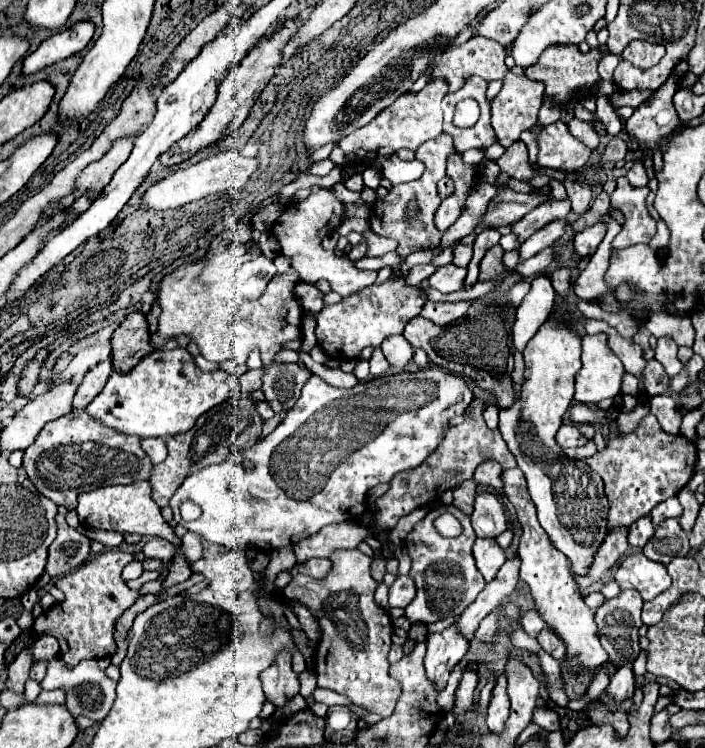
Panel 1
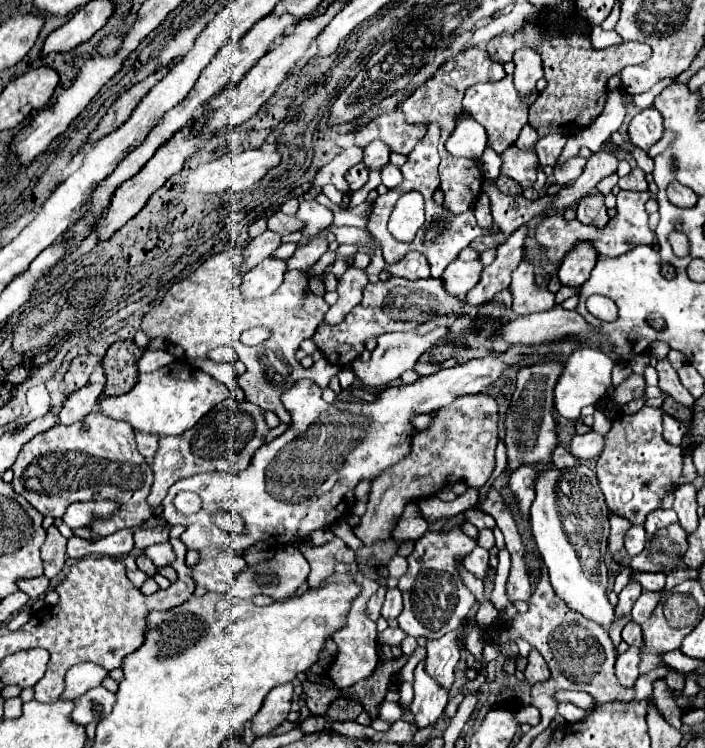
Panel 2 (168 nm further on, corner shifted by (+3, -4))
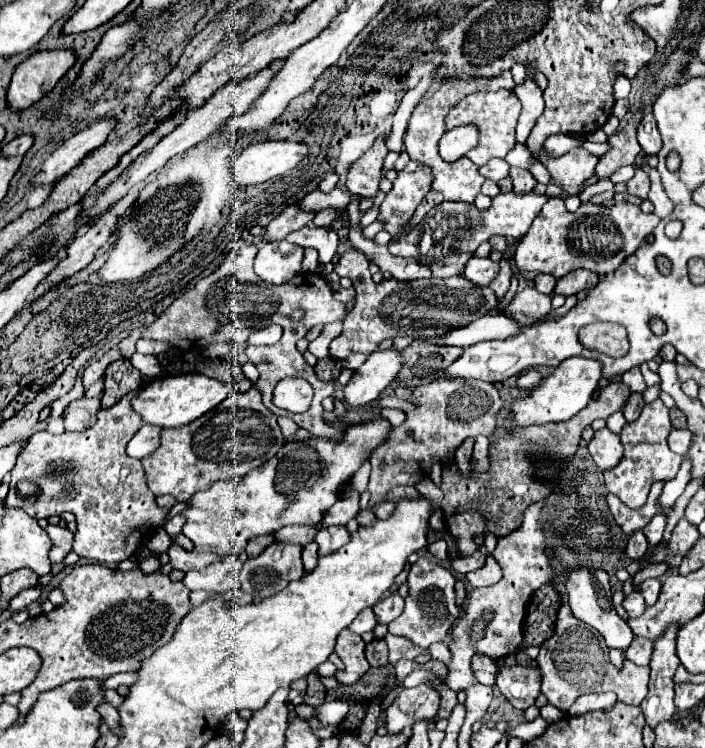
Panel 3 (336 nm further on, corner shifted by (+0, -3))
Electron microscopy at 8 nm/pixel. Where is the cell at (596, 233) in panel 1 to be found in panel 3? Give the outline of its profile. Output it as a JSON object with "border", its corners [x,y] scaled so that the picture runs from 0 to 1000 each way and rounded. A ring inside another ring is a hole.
{"border":[[[816,360],[810,362],[807,368],[790,373],[790,384],[787,384],[787,392],[796,392],[796,394],[816,394],[821,389],[833,389],[838,384],[844,384],[850,376],[850,368],[847,365],[838,365],[833,360]]]}

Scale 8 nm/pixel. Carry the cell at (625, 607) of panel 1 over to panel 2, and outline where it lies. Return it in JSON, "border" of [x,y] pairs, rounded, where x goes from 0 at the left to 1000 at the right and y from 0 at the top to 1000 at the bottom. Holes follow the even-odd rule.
{"border":[[[894,775],[891,783],[877,794],[877,810],[874,810],[874,824],[888,824],[896,816],[896,805],[911,794],[911,783],[902,775]]]}

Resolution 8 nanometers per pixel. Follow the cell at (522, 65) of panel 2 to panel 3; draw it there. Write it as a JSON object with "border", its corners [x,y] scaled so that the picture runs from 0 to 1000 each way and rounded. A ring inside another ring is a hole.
{"border":[[[748,87],[748,103],[739,114],[733,114],[728,122],[733,124],[736,135],[742,138],[739,154],[736,154],[736,164],[733,164],[733,191],[745,191],[759,162],[765,159],[765,154],[770,151],[770,122],[765,119],[765,114],[759,111],[759,87]]]}

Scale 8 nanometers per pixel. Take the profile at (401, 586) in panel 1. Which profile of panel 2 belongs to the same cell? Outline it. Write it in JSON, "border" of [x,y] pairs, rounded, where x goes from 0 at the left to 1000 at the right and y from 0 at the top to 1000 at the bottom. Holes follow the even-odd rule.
{"border":[[[553,786],[548,791],[548,802],[542,807],[542,824],[548,829],[553,829],[553,826],[565,826],[567,818],[570,818],[570,794],[565,786]]]}

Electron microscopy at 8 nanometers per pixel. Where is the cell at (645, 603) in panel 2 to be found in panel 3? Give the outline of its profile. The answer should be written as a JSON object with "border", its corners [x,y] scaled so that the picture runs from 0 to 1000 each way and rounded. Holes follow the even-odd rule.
{"border":[[[895,790],[895,793],[887,798],[884,811],[889,814],[889,822],[892,822],[895,828],[901,828],[901,825],[912,822],[912,817],[915,817],[915,803],[912,803],[912,795],[909,795],[906,790]]]}

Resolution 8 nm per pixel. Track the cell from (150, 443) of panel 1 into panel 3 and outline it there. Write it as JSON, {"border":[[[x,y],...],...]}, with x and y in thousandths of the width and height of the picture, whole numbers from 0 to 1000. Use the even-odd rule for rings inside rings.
{"border":[[[203,568],[191,584],[183,590],[180,595],[180,606],[191,614],[203,614],[209,608],[214,608],[223,598],[226,598],[226,579],[228,574],[220,568]]]}

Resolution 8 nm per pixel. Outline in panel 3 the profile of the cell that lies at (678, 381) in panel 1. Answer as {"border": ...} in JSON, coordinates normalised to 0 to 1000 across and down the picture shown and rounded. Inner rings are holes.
{"border":[[[906,491],[892,493],[892,496],[889,496],[889,499],[881,504],[881,509],[887,509],[887,512],[892,515],[892,520],[895,520],[895,523],[904,523],[904,525],[912,525],[912,523],[918,520],[918,512],[912,509]]]}

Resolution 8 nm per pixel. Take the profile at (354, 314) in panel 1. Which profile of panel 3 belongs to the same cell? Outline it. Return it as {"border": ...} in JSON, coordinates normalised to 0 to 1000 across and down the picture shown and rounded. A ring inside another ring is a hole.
{"border":[[[504,330],[492,333],[481,344],[481,349],[475,352],[475,365],[487,365],[489,370],[495,370],[501,376],[504,389],[506,389],[506,405],[504,405],[504,410],[495,416],[495,421],[487,429],[487,445],[481,451],[475,451],[470,456],[470,464],[467,464],[467,475],[478,477],[481,483],[489,480],[498,472],[529,472],[532,464],[543,453],[557,453],[557,451],[569,448],[572,443],[594,445],[594,448],[603,448],[603,451],[628,448],[634,440],[643,440],[648,434],[662,434],[665,429],[671,429],[671,418],[688,418],[688,416],[696,416],[696,413],[705,410],[705,397],[702,397],[702,392],[694,384],[668,381],[657,370],[637,370],[637,373],[611,370],[611,373],[591,373],[591,376],[583,376],[583,378],[552,373],[552,376],[532,378],[526,373],[526,365],[523,365],[523,357],[521,357],[521,346],[518,346],[515,336],[504,333]]]}

